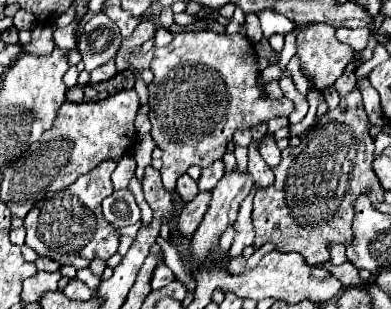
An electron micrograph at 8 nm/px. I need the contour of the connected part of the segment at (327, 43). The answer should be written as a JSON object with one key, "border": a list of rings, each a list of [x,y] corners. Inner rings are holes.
{"border":[[[316,23],[298,31],[298,55],[302,69],[314,77],[320,91],[334,85],[344,73],[354,51],[336,39],[336,29],[326,23]]]}

